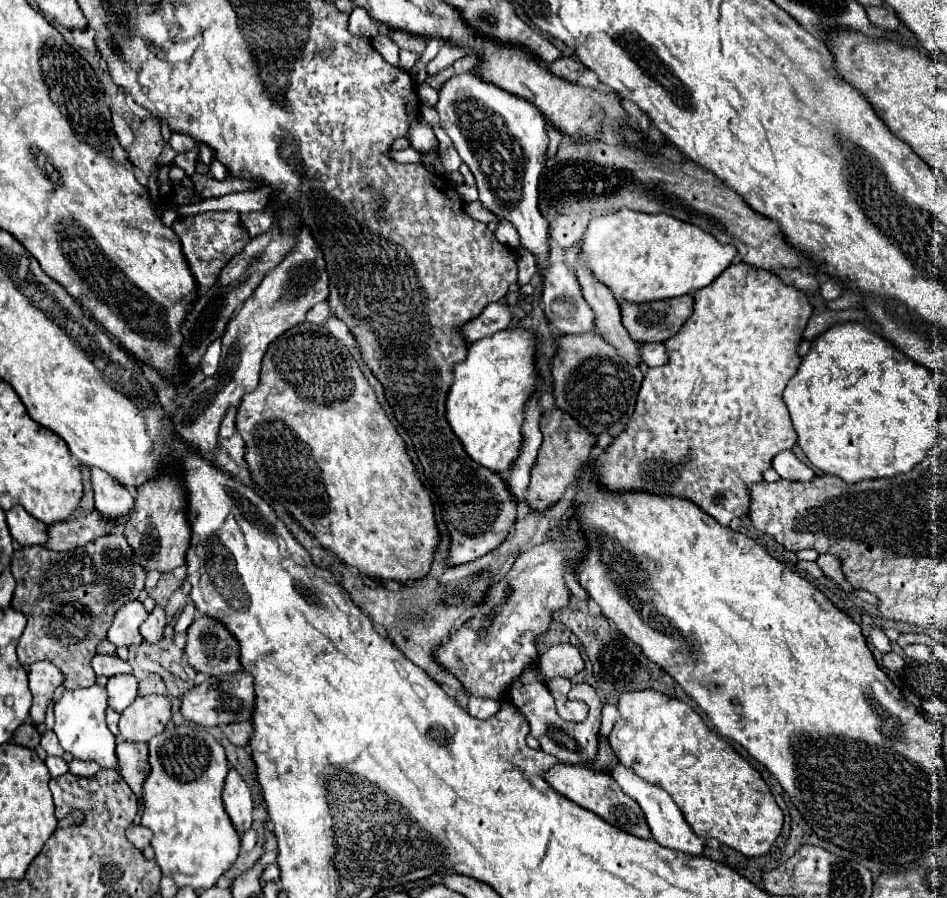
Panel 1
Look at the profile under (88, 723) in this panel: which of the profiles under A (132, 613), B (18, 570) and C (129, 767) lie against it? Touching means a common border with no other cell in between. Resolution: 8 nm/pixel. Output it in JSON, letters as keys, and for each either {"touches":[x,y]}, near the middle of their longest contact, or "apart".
{"A":"apart","B":{"touches":[82,687]},"C":{"touches":[115,754]}}

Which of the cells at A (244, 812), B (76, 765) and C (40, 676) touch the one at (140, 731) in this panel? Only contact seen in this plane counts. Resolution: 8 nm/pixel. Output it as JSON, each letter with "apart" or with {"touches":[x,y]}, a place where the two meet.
{"A":"apart","B":"apart","C":"apart"}

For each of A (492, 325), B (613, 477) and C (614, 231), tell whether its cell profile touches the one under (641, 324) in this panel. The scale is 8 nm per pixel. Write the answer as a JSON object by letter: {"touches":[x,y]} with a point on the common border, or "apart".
{"A":"apart","B":{"touches":[685,320]},"C":{"touches":[656,300]}}

